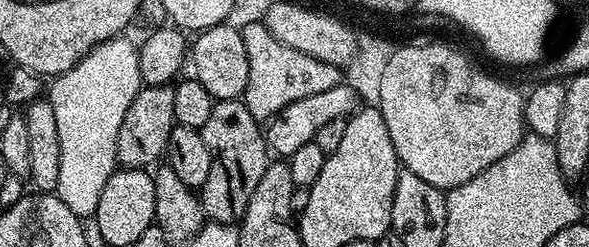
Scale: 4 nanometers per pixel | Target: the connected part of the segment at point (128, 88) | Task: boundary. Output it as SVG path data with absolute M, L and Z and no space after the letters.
M127 36L112 37L95 45L70 71L61 73L51 82L52 90L47 90L47 100L52 102L54 116L58 122L58 143L60 144L60 166L58 167L58 183L54 190L57 197L74 211L81 219L93 216L98 207L98 199L102 195L102 187L106 187L106 179L117 168L116 140L118 127L122 127L122 119L126 119L126 107L134 99L134 95L142 87L138 71L138 48L127 41Z

